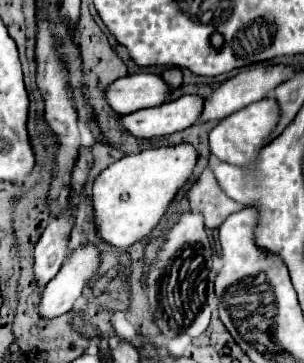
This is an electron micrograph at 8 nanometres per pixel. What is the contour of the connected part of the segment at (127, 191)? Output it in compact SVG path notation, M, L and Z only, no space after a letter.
M192 145L146 149L134 155L124 155L110 167L106 167L92 185L94 227L102 243L128 249L142 237L146 237L160 217L166 213L176 191L188 181L196 165L196 149Z

